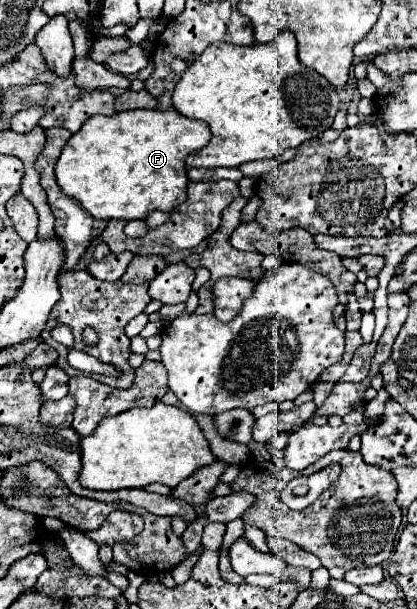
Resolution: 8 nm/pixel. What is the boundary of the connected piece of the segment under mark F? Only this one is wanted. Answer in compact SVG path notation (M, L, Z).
M126 110L114 116L94 116L82 124L82 128L66 142L58 164L56 182L62 192L74 198L88 214L102 220L142 220L148 212L172 212L186 202L186 156L204 148L210 142L210 128L202 120L192 120L168 110Z

